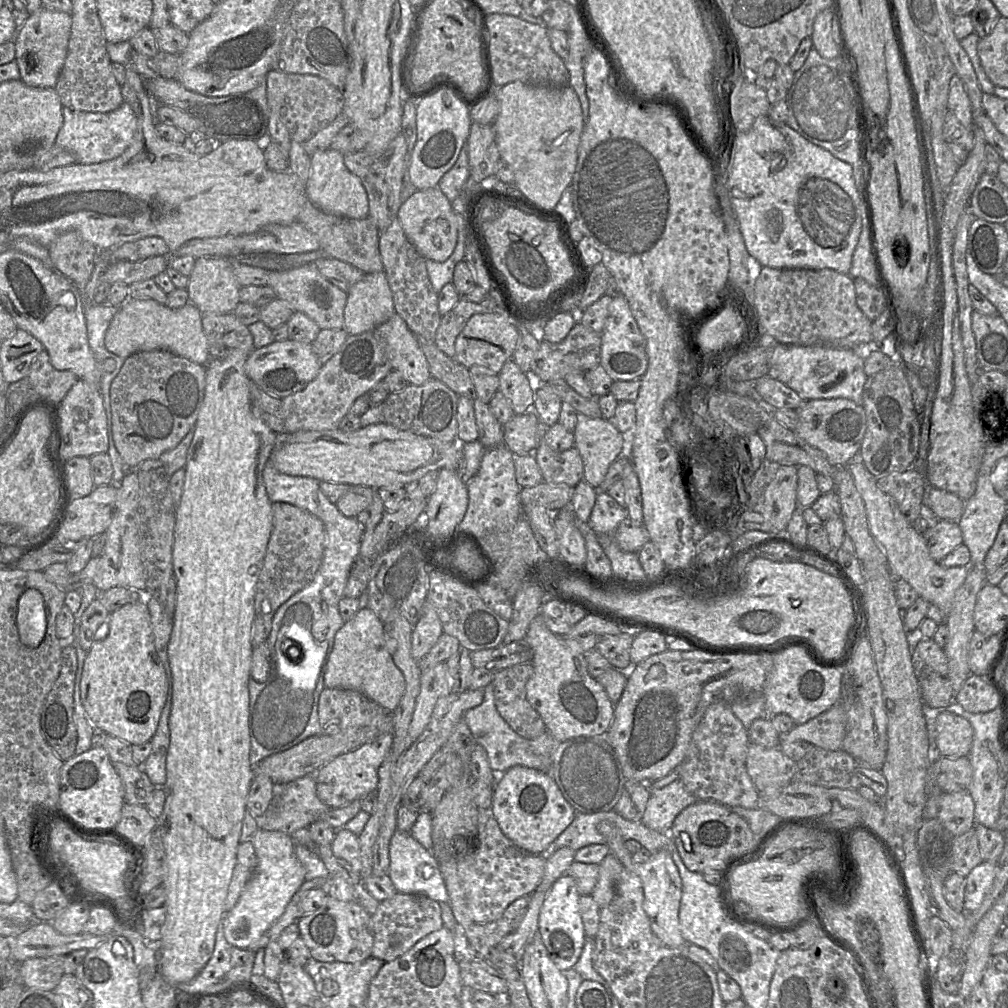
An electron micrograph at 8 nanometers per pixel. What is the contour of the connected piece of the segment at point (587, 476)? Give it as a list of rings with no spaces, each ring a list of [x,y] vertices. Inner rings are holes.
[[[580,412],[573,433],[574,447],[583,461],[583,479],[598,487],[610,465],[625,453],[624,434],[604,417],[593,418]]]

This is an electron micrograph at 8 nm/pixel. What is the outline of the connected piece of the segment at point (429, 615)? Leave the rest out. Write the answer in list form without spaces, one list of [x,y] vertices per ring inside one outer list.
[[[426,599],[412,632],[411,654],[413,658],[418,662],[422,660],[436,644],[442,633],[440,619],[433,606]]]

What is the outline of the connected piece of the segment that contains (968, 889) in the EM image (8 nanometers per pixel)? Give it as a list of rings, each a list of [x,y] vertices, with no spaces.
[[[983,861],[965,877],[964,911],[978,909],[992,887],[996,875],[996,861]]]

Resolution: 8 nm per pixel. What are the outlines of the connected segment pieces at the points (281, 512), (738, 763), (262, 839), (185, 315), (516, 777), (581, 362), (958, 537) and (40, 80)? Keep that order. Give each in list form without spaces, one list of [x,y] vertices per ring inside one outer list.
[[[285,502],[272,503],[273,529],[258,575],[251,628],[252,650],[267,641],[277,609],[309,585],[323,558],[326,532],[323,522],[310,512]]]
[[[715,702],[708,706],[694,730],[682,763],[667,776],[654,781],[649,790],[658,790],[679,779],[697,800],[717,801],[726,807],[757,808],[758,791],[745,765],[748,745],[747,728],[733,714],[730,705]]]
[[[258,829],[250,839],[257,857],[255,871],[236,905],[225,914],[224,935],[232,946],[248,948],[283,914],[286,906],[306,881],[305,869],[295,854],[292,837],[284,832]]]
[[[129,298],[113,316],[104,343],[110,352],[123,358],[141,351],[164,349],[205,365],[210,359],[210,351],[202,328],[202,314],[192,303],[172,309],[153,299]]]
[[[524,766],[507,770],[495,784],[491,810],[503,834],[520,848],[544,855],[553,841],[571,824],[575,811],[564,799],[553,778]]]
[[[576,323],[568,335],[558,343],[552,343],[544,339],[536,353],[533,368],[526,372],[532,379],[540,379],[543,382],[564,379],[573,371],[586,372],[600,365],[601,359],[601,333],[596,332],[582,323]]]
[[[939,520],[938,523],[921,533],[924,537],[930,556],[941,561],[957,546],[963,544],[962,531],[957,522]]]
[[[41,7],[29,16],[13,39],[21,80],[28,86],[54,88],[63,68],[70,39],[72,16]]]

